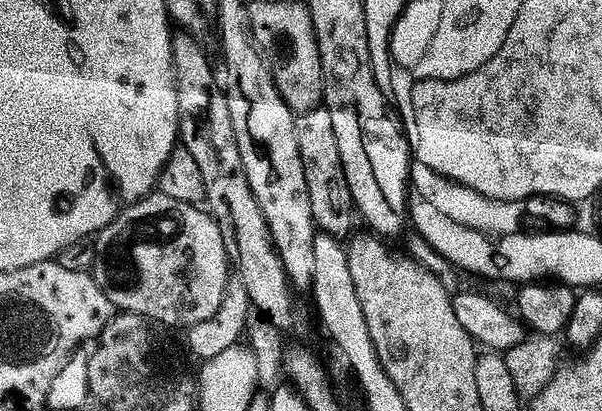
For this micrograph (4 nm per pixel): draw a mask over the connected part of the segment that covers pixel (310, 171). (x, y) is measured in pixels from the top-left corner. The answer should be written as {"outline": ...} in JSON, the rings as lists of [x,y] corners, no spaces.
{"outline":[[[323,106],[315,111],[301,113],[296,122],[296,138],[299,139],[301,158],[307,164],[305,176],[316,225],[325,234],[344,238],[352,228],[352,220],[348,213],[352,214],[354,207],[349,200],[349,191],[344,187],[345,176],[339,143],[336,142],[335,130],[332,127],[332,116]]]}

